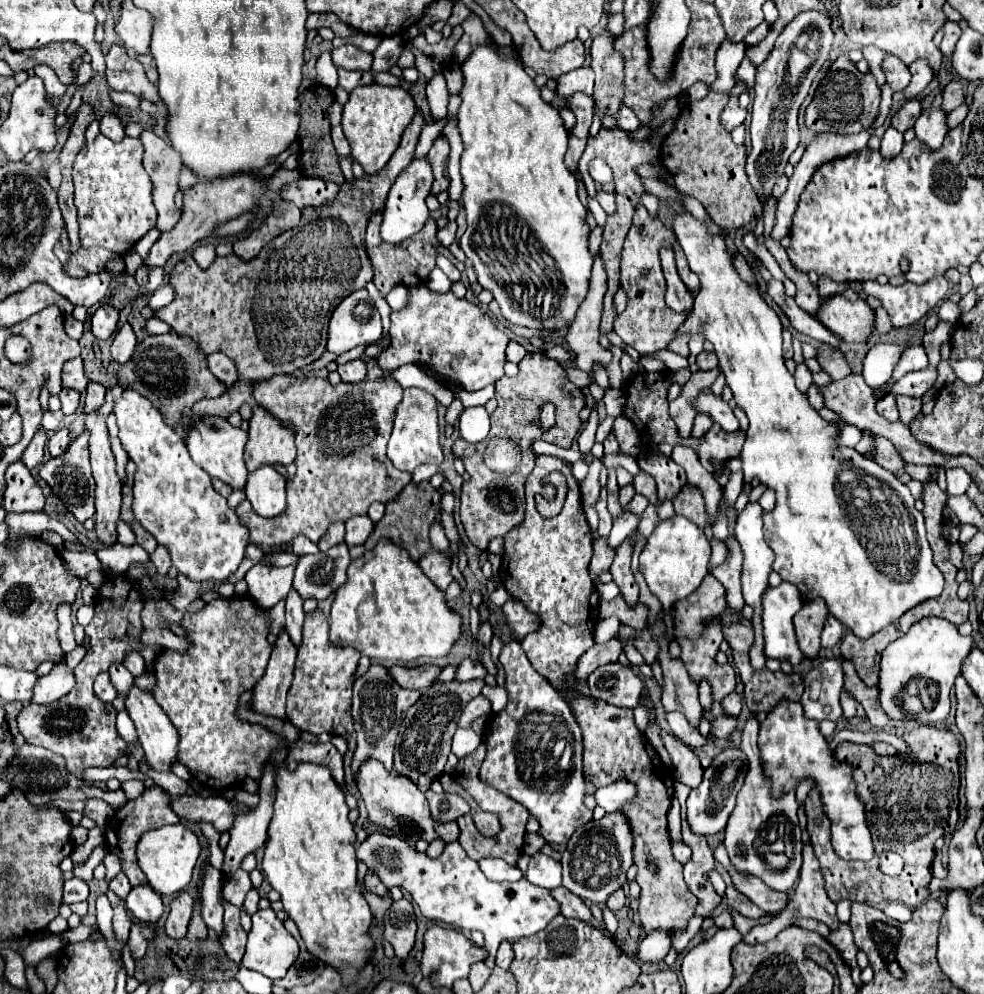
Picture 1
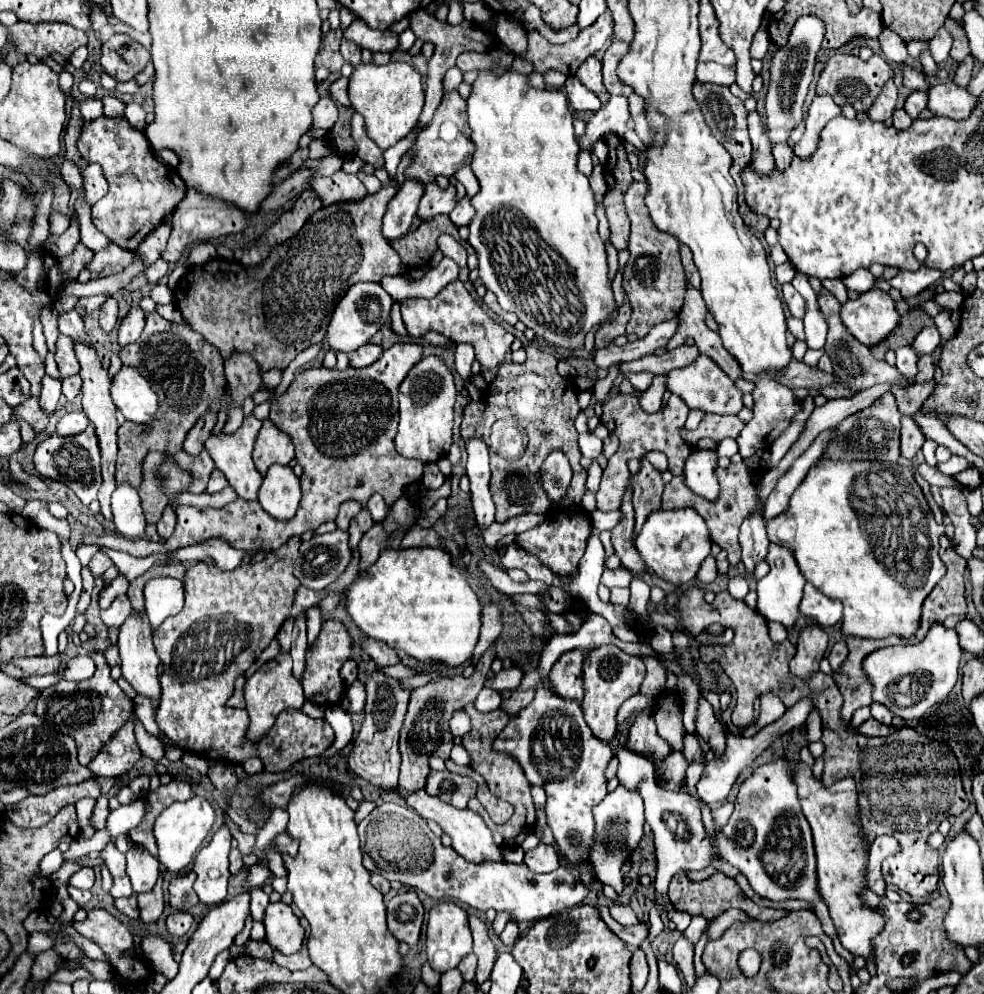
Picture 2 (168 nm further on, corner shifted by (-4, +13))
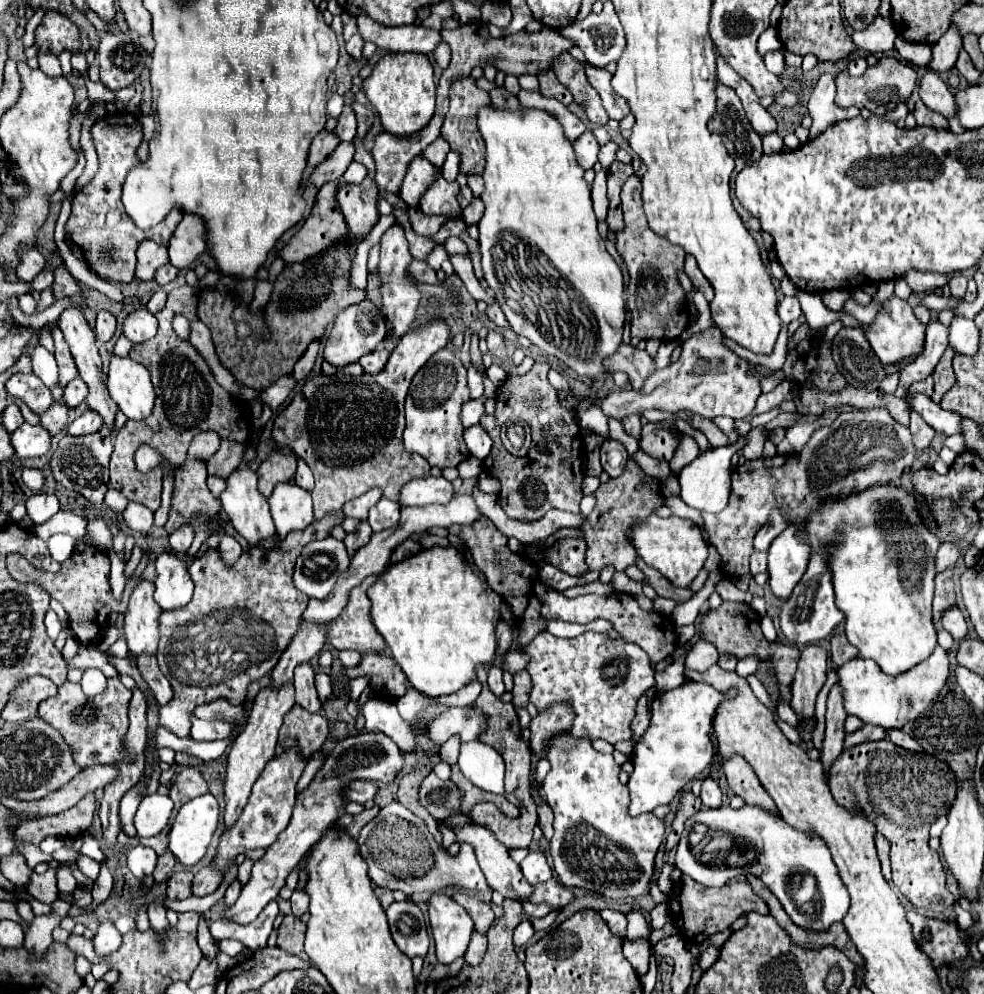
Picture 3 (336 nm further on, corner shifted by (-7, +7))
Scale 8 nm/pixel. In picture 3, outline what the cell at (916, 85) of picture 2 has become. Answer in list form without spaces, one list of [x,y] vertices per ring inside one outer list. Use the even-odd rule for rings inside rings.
[[[929,71],[925,77],[921,77],[921,81],[919,81],[919,95],[921,95],[921,101],[931,111],[943,115],[945,119],[955,117],[955,111],[957,111],[955,95],[949,91],[949,87],[933,71]]]

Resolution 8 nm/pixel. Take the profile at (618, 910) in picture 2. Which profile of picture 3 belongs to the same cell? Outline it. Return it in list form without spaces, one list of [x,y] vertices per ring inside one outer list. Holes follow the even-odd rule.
[[[625,939],[623,953],[625,953],[627,961],[633,965],[635,973],[639,977],[643,977],[647,973],[647,969],[649,969],[649,943],[647,941],[635,941],[635,943],[631,943],[631,941]]]

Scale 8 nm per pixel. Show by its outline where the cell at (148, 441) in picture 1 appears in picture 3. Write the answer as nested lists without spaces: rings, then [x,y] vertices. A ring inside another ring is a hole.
[[[111,357],[107,373],[107,389],[111,399],[129,419],[145,419],[151,415],[155,391],[151,385],[149,371],[127,357]]]

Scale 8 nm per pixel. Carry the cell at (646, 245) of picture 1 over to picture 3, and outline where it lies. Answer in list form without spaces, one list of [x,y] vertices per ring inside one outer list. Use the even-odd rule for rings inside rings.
[[[631,175],[621,189],[623,201],[623,231],[617,231],[615,247],[623,261],[629,267],[629,283],[627,283],[627,307],[631,311],[631,335],[639,339],[661,339],[673,341],[677,339],[689,325],[689,311],[685,291],[677,279],[677,271],[683,267],[685,251],[667,243],[667,239],[659,239],[649,227],[643,213],[641,199],[641,181]]]

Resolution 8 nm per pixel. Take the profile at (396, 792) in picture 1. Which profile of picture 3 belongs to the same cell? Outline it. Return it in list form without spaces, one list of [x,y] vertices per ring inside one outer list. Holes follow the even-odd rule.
[[[469,823],[455,831],[457,841],[471,843],[475,847],[479,867],[485,873],[485,879],[491,889],[499,891],[507,899],[515,899],[519,903],[527,901],[527,895],[531,895],[533,885],[529,885],[523,879],[521,867],[509,857],[507,847],[497,843],[497,839],[487,831],[485,827],[477,823]]]

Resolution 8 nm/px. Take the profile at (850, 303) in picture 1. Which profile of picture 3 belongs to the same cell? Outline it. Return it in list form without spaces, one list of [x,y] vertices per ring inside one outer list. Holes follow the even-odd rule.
[[[891,297],[883,303],[883,309],[877,313],[875,323],[867,331],[867,341],[871,343],[875,355],[883,365],[891,365],[901,359],[919,355],[919,351],[923,351],[923,339],[925,339],[925,325],[913,315],[911,305],[899,297]]]

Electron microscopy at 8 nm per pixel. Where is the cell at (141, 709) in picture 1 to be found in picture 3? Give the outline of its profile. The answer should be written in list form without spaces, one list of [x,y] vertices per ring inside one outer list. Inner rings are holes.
[[[139,581],[129,597],[129,607],[125,611],[125,637],[135,655],[157,651],[157,619],[161,615],[161,607],[155,603],[153,593],[153,581]]]

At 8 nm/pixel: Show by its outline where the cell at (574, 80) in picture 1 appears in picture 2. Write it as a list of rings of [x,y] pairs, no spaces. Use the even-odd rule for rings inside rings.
[[[588,57],[576,71],[576,77],[578,81],[588,87],[590,91],[594,91],[602,103],[606,103],[610,99],[610,93],[604,89],[604,83],[602,83],[602,63],[598,57]]]

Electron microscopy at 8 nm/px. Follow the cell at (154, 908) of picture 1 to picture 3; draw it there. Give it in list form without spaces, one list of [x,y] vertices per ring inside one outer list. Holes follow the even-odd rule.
[[[137,845],[135,849],[127,851],[127,865],[131,873],[139,879],[145,875],[151,875],[155,869],[155,863],[157,863],[157,853],[151,847]]]

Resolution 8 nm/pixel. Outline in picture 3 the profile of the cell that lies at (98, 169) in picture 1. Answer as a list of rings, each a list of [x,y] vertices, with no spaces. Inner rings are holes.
[[[125,111],[107,113],[93,125],[91,133],[93,133],[93,141],[97,147],[97,155],[99,155],[99,171],[73,197],[71,217],[65,223],[67,235],[73,241],[73,245],[77,245],[83,251],[85,263],[101,279],[109,279],[115,283],[131,283],[135,279],[135,265],[137,265],[135,251],[137,251],[139,243],[145,239],[151,239],[151,241],[167,247],[167,243],[183,215],[179,211],[171,211],[167,215],[167,219],[161,221],[155,229],[141,231],[139,227],[135,227],[135,223],[123,211],[123,203],[121,203],[123,179],[127,177],[129,169],[139,163],[137,147],[143,141],[139,117],[125,113]]]

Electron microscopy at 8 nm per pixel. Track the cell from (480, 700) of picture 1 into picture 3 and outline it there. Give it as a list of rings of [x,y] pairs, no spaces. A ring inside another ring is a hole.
[[[521,671],[513,677],[515,689],[513,689],[513,705],[515,707],[527,707],[529,693],[531,693],[531,675],[527,671]]]

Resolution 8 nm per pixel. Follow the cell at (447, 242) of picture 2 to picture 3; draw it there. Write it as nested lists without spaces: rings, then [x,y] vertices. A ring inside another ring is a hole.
[[[449,237],[445,241],[445,249],[449,255],[455,255],[455,253],[467,253],[467,245],[459,239],[459,237]]]

